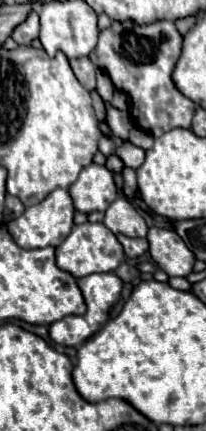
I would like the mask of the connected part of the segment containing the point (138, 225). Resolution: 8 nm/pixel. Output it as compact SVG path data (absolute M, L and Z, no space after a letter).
M119 197L109 205L103 223L113 233L123 233L127 237L145 237L149 229L143 215L139 215L131 201L127 201L125 197Z

